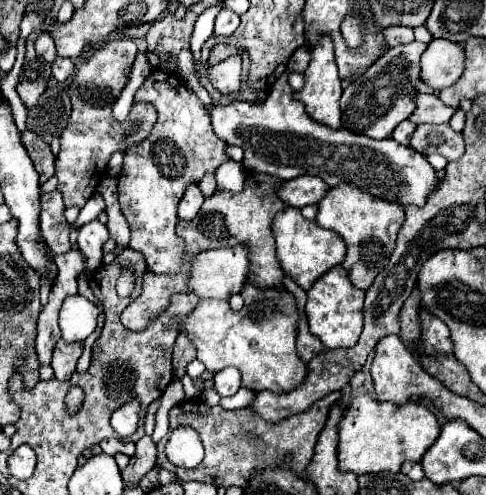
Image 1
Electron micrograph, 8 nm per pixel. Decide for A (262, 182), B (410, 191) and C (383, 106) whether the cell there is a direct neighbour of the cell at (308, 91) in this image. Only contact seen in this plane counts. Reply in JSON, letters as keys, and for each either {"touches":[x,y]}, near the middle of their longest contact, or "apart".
{"A":"apart","B":{"touches":[310,116]},"C":{"touches":[340,108]}}

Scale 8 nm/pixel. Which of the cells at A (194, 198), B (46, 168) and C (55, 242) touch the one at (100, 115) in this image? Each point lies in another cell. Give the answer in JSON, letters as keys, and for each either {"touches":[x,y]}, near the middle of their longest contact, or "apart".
{"A":"apart","B":{"touches":[54,165]},"C":{"touches":[62,197]}}

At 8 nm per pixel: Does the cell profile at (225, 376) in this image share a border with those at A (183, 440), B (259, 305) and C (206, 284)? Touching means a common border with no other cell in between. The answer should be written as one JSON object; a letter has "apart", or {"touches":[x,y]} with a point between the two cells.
{"A":"apart","B":{"touches":[236,369]},"C":"apart"}

